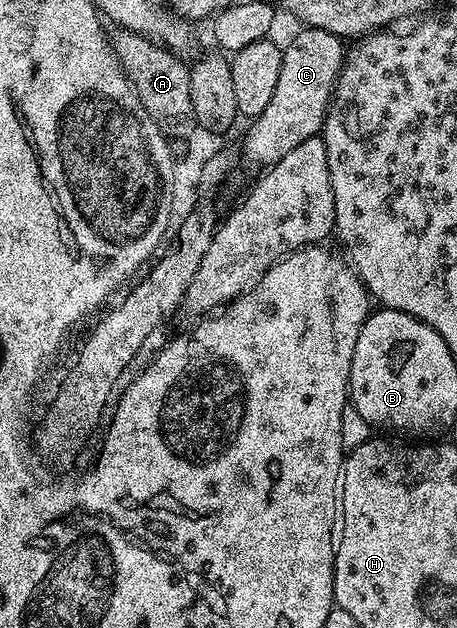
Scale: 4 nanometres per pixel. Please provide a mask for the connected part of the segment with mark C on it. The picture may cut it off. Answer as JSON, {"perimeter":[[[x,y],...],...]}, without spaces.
{"perimeter":[[[301,27],[298,30],[289,46],[286,44],[281,50],[279,83],[275,83],[271,103],[263,107],[258,117],[252,118],[250,125],[253,126],[245,133],[245,157],[260,167],[274,165],[287,151],[295,151],[299,143],[320,134],[345,61],[347,45],[342,38],[322,29]]]}

